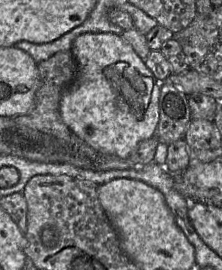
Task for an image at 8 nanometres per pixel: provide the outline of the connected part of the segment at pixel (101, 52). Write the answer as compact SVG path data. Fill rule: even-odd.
M84 33L74 40L70 52L77 65L77 75L60 99L59 111L64 123L94 149L120 158L128 158L139 142L156 135L160 89L166 82L155 78L145 62L121 35Z

